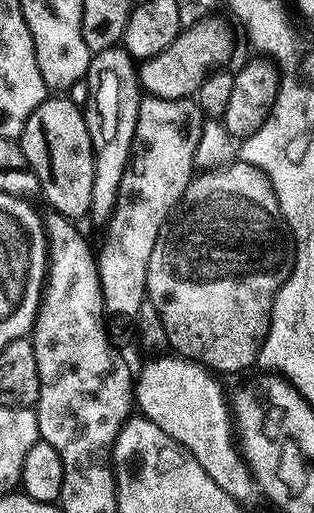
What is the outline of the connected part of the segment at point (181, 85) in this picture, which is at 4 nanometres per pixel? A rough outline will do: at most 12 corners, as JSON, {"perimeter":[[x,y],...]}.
{"perimeter":[[227,24],[187,25],[139,63],[155,98],[193,97],[232,52]]}

